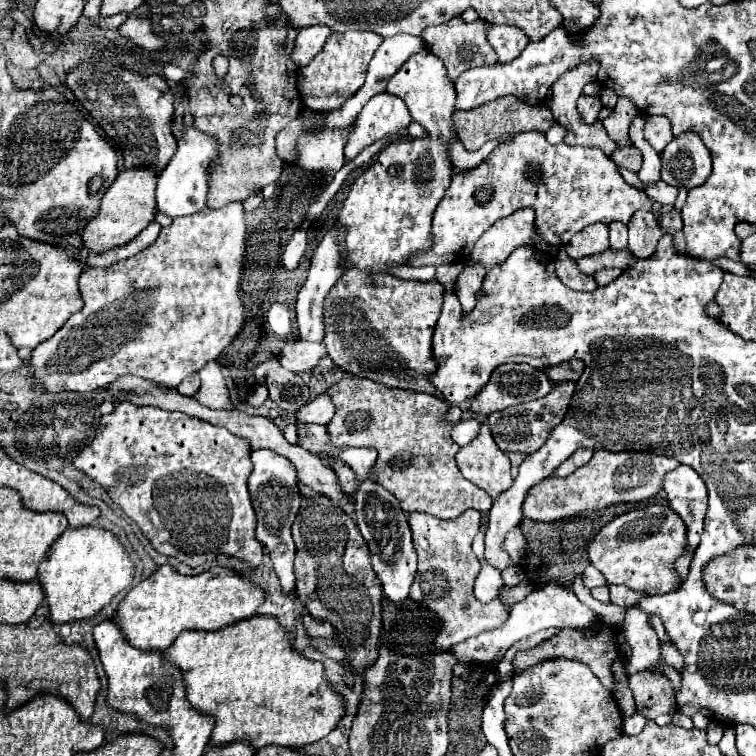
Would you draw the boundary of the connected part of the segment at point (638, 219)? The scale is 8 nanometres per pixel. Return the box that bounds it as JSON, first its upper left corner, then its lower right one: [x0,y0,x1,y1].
[628,210,662,258]

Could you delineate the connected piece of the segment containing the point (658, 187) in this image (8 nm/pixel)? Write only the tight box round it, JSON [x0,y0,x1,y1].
[642,182,678,206]

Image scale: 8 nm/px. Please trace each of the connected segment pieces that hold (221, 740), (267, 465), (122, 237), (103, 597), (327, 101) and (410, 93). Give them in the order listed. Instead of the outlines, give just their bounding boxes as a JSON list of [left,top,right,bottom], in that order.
[[162,616,344,750],[248,450,302,596],[78,168,158,252],[38,526,134,624],[298,32,382,110],[338,48,456,272]]

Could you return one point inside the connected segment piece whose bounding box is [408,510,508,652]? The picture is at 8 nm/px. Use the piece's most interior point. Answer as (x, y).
(447, 567)

